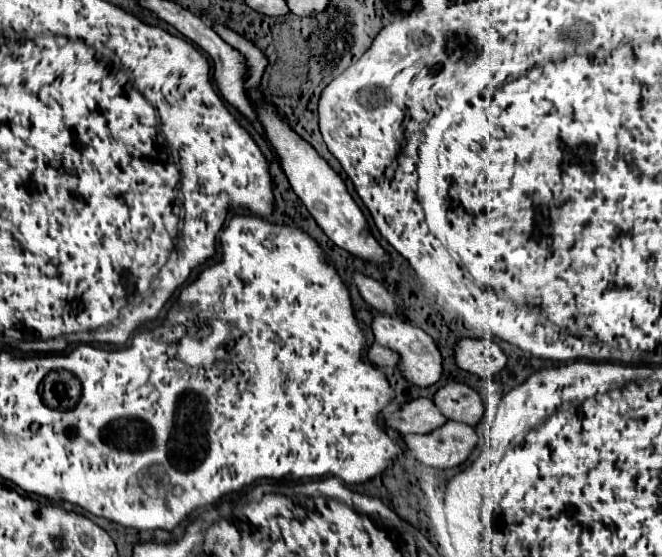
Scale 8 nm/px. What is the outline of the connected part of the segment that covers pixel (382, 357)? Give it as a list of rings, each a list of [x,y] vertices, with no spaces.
[[[373,345],[369,351],[367,351],[367,357],[373,365],[377,367],[397,367],[397,361],[401,361],[397,357],[397,353],[391,353],[391,349],[385,349],[381,345]]]

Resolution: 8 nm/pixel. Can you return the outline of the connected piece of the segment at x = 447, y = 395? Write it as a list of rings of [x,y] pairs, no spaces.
[[[447,383],[435,393],[433,401],[447,419],[461,421],[471,427],[481,423],[485,411],[483,395],[465,383]]]

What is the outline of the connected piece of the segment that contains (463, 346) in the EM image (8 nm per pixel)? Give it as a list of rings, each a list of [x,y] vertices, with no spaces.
[[[461,339],[455,355],[461,369],[479,377],[493,377],[507,363],[505,353],[491,339]]]

